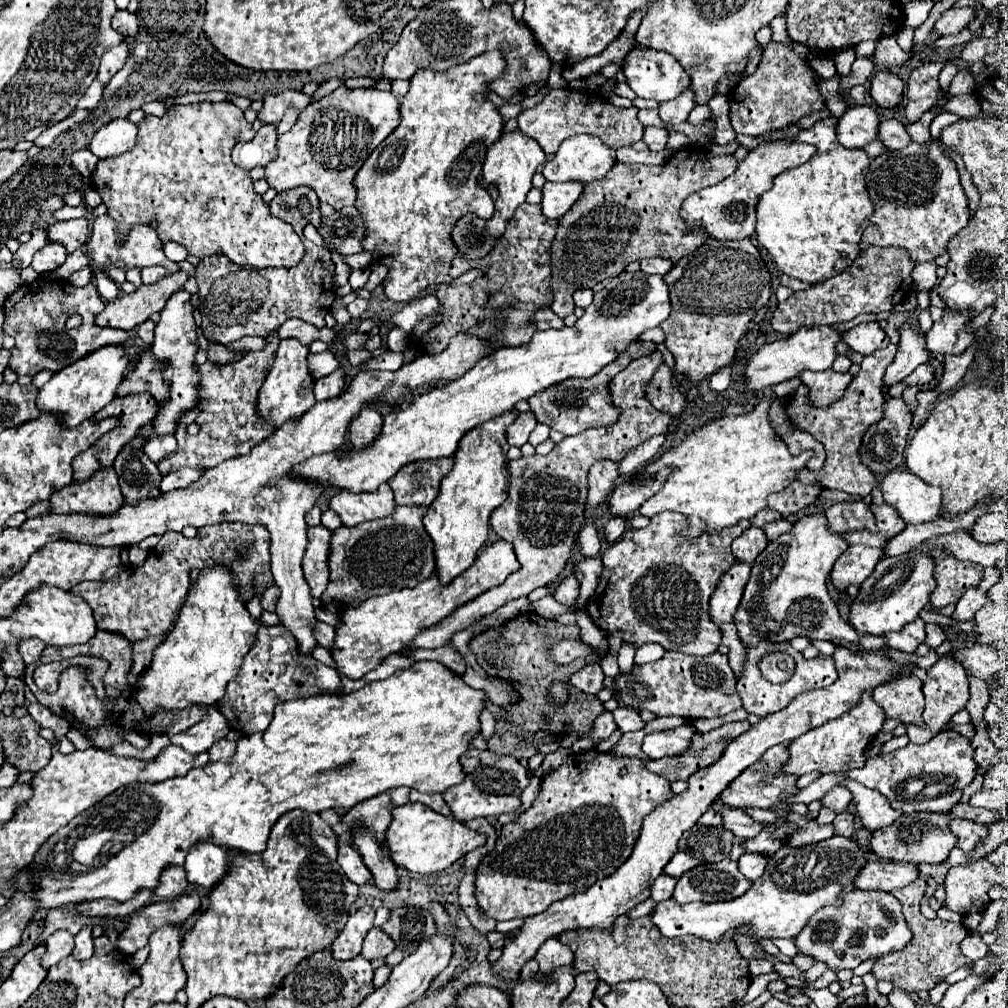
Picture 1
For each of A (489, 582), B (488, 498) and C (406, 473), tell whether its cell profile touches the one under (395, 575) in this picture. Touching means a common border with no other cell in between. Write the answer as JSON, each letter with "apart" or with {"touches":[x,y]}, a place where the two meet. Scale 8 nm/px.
{"A":{"touches":[388,593]},"B":{"touches":[430,539]},"C":{"touches":[412,505]}}

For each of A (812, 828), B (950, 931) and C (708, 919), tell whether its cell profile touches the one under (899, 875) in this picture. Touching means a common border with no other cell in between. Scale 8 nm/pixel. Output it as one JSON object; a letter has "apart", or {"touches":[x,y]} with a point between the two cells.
{"A":"apart","B":{"touches":[906,886]},"C":{"touches":[857,875]}}

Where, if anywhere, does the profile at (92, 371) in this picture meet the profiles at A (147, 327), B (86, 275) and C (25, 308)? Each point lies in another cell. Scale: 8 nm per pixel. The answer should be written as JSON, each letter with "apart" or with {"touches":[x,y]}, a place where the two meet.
{"A":"apart","B":"apart","C":{"touches":[89,353]}}

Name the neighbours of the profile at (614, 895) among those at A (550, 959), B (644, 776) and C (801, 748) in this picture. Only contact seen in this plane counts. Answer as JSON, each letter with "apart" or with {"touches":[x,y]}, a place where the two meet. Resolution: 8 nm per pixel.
{"A":{"touches":[543,943]},"B":{"touches":[613,871]},"C":{"touches":[831,720]}}

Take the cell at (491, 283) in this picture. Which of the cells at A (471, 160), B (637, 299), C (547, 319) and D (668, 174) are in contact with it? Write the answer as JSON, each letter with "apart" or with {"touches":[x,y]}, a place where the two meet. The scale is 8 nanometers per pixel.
{"A":{"touches":[460,275]},"B":{"touches":[518,345]},"C":{"touches":[533,313]},"D":{"touches":[550,262]}}

